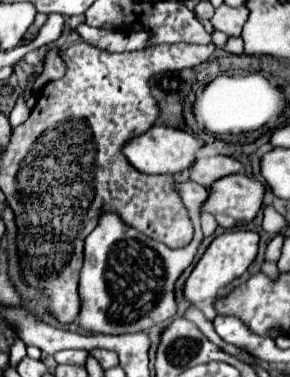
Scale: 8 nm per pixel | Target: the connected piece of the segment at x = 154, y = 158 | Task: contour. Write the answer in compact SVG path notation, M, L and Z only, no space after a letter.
M155 125L145 135L131 139L125 145L123 153L129 159L129 163L135 165L135 169L139 169L143 173L159 175L159 173L179 173L183 169L189 169L195 163L195 155L201 147L203 147L203 141L187 131L165 127L165 125Z

